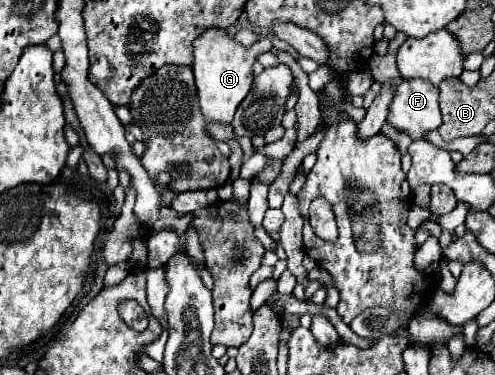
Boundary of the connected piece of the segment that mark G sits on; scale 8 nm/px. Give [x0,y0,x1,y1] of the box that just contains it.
[194,27,272,123]

